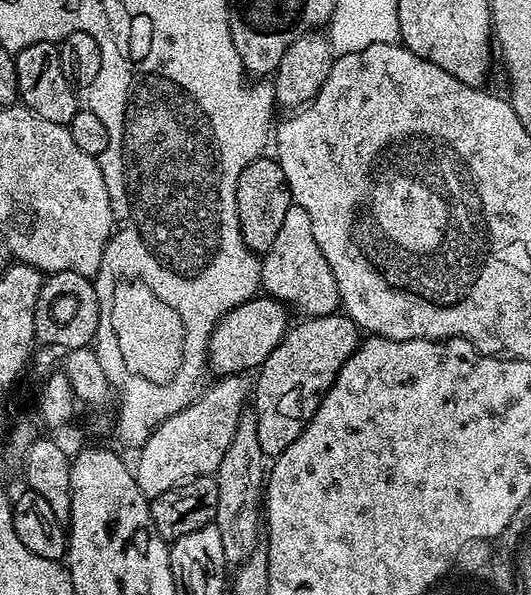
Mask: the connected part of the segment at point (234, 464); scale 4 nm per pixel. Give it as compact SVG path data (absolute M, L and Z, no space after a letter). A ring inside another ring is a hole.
M247 407L241 412L239 427L235 427L231 447L227 447L227 455L223 455L223 463L219 463L215 476L219 487L219 507L215 524L223 539L225 560L230 566L236 567L247 559L247 555L251 555L251 551L259 543L255 529L257 517L259 521L263 509L267 480L267 458L259 447L256 408Z

